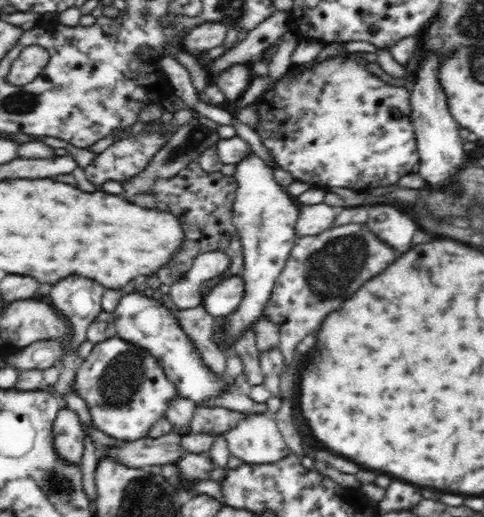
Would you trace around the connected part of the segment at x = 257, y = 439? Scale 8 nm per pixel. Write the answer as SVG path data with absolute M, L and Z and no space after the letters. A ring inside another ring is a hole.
M248 414L223 434L229 451L247 465L279 463L292 454L275 419L269 414Z

